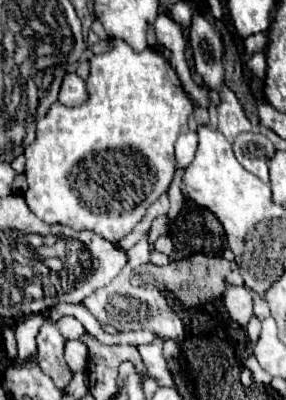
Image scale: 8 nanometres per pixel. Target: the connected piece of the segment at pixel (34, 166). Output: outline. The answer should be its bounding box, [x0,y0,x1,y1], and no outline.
[25,40,193,242]

